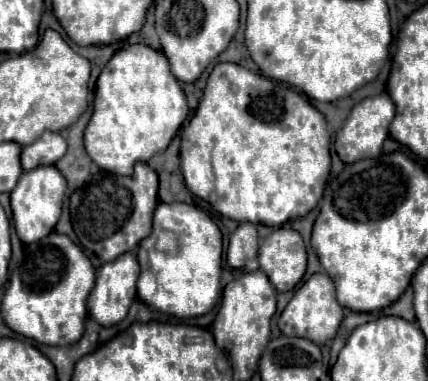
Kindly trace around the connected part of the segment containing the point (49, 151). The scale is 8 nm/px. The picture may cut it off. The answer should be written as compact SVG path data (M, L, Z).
M44 131L42 137L22 147L22 167L30 171L40 165L54 165L66 153L66 141L60 133Z

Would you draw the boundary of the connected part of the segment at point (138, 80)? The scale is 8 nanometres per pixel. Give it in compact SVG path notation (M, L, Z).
M142 43L126 45L112 55L96 81L94 113L84 131L86 153L104 171L132 175L134 163L166 151L186 117L186 95L170 73L166 55Z

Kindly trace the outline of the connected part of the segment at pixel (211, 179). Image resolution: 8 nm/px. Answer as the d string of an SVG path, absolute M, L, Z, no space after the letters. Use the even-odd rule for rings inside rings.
M218 63L214 67L214 71L208 77L206 89L204 89L204 97L200 99L200 105L194 113L194 117L190 119L188 127L182 129L182 141L180 141L180 161L182 161L182 175L186 181L186 187L200 199L208 201L218 213L222 213L228 219L234 221L250 221L250 223L262 223L262 225L270 225L270 227L280 227L288 221L294 221L298 217L304 217L308 211L312 211L316 207L316 203L320 201L326 181L328 181L328 173L330 173L330 133L328 133L328 125L324 115L308 101L308 97L304 97L302 93L294 91L292 87L272 81L264 75L252 73L250 69L236 65L236 63Z

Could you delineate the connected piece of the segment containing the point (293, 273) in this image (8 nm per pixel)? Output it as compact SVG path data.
M290 227L272 231L260 245L258 261L276 291L294 289L306 271L306 249L300 233Z

